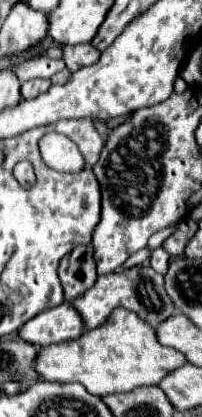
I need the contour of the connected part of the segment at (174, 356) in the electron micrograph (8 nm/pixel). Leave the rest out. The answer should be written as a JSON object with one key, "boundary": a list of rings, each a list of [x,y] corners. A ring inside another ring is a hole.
{"boundary":[[[115,308],[105,324],[83,332],[75,340],[41,346],[35,358],[35,370],[45,382],[79,382],[93,396],[129,392],[137,386],[159,384],[167,372],[181,364],[185,364],[183,354],[175,348],[161,346],[157,342],[155,330],[125,308]]]}

